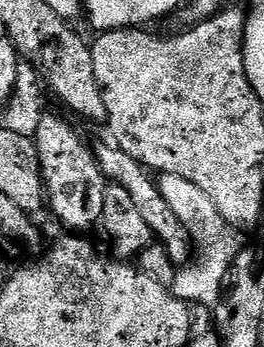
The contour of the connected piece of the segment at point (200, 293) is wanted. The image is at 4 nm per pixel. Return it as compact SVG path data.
M162 174L158 177L157 183L161 190L161 198L165 198L165 202L169 202L170 208L177 213L177 218L181 218L193 249L190 261L176 271L179 273L175 276L175 284L173 283L174 294L189 306L200 304L207 310L214 309L223 289L225 274L240 254L240 233L233 226L229 226L225 218L221 218L221 210L213 206L209 194L193 186L189 178L180 178L177 174Z

